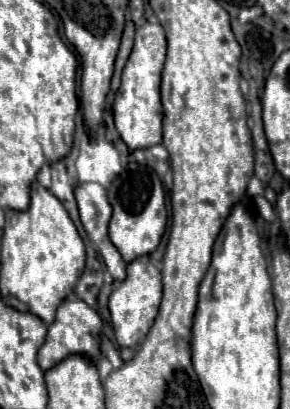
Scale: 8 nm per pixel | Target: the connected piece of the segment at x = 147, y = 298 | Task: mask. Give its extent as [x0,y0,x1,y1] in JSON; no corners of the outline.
[108,259,162,349]

